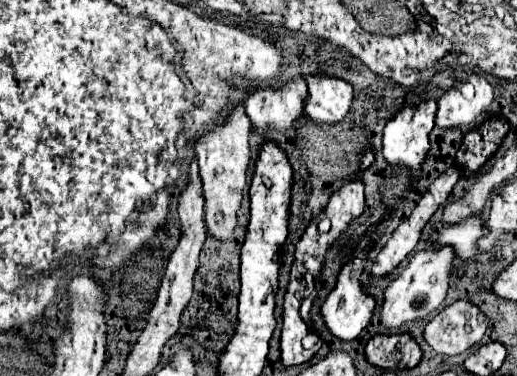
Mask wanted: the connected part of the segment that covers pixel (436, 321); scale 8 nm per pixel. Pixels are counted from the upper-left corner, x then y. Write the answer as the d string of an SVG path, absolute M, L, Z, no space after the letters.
M455 301L437 313L423 331L425 341L441 355L459 355L481 341L487 317L469 301Z

